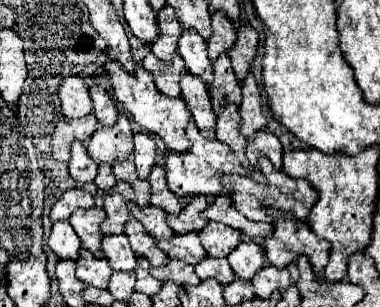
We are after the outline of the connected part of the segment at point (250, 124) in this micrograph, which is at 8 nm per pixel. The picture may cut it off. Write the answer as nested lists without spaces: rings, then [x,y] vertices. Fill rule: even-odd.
[[[249,73],[247,79],[243,81],[243,101],[239,105],[239,115],[243,119],[241,131],[247,139],[253,139],[255,131],[265,129],[267,125],[263,109],[261,109],[261,91],[253,73]]]

